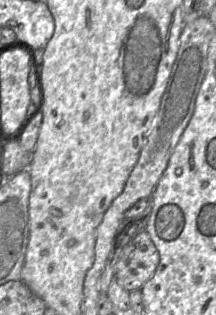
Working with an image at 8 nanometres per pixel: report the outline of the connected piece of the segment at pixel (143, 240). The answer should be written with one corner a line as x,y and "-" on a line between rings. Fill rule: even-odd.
146,231
139,232
121,252
114,280
125,290
141,289
154,274
159,253

